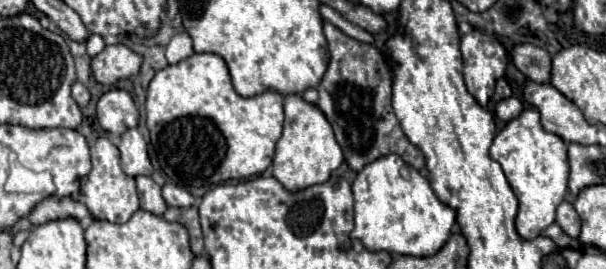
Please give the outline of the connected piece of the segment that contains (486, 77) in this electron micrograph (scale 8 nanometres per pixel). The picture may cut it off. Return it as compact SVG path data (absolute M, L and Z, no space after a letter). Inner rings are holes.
M472 30L462 36L460 52L464 60L464 82L468 92L486 106L494 94L494 84L504 76L508 52L494 34Z

